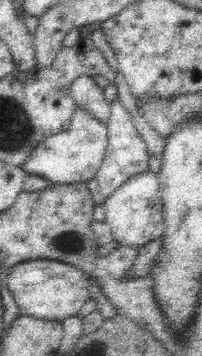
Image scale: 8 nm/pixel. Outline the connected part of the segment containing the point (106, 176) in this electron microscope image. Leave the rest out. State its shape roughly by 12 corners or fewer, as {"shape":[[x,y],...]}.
{"shape":[[110,103],[108,154],[96,174],[102,198],[148,171],[131,113]]}

